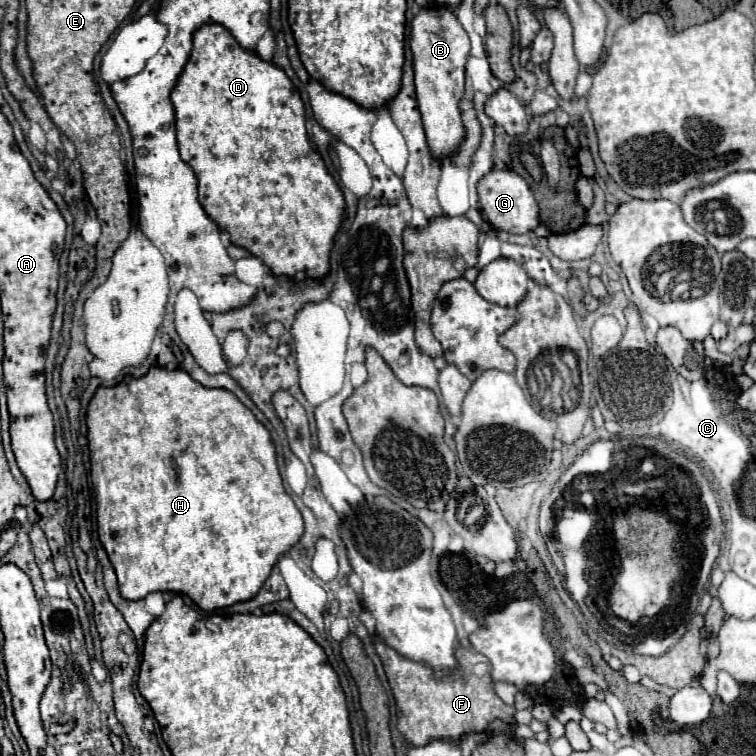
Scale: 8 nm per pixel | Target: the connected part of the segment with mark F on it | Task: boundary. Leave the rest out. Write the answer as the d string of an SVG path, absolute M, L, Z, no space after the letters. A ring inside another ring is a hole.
M375 642L375 650L385 664L385 672L397 700L397 728L411 746L423 746L431 740L459 740L459 736L467 736L467 732L485 732L489 722L497 718L501 718L503 722L511 722L515 714L515 708L507 706L493 692L493 678L487 670L487 658L473 650L457 648L459 670L453 676L441 680L437 680L433 670L429 670L425 664L399 656L383 642ZM483 662L485 674L477 672L479 664Z

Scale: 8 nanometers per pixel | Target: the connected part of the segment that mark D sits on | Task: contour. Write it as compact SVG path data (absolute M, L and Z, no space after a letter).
M205 24L193 36L191 58L189 58L183 74L179 76L173 92L171 92L171 102L175 106L175 126L177 126L177 142L179 142L181 158L193 168L193 172L199 180L199 202L201 202L205 214L217 224L217 228L229 234L229 242L249 250L271 272L275 272L275 276L295 278L299 272L303 272L305 278L311 278L311 280L319 280L319 276L327 276L327 272L331 270L329 268L329 256L331 256L333 238L339 232L341 220L345 216L345 198L343 198L343 192L339 190L337 182L333 180L333 176L325 168L321 154L311 148L307 128L305 128L305 108L303 108L303 102L301 102L297 88L287 78L287 74L279 66L275 66L273 62L265 62L259 56L255 56L255 52L241 48L237 44L237 40L231 36L231 32L227 28L223 28L221 24Z

